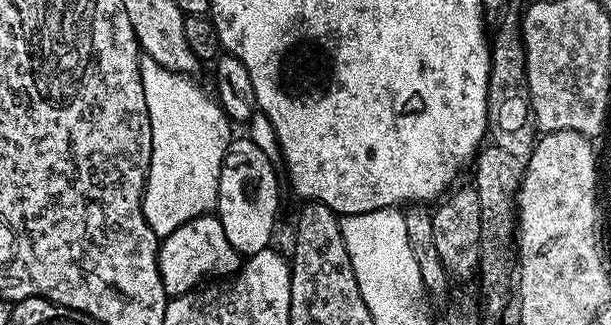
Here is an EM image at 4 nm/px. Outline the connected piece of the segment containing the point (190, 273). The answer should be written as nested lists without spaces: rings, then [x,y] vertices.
[[[212,213],[186,221],[186,225],[174,229],[174,233],[163,236],[160,245],[158,269],[164,292],[170,297],[190,293],[205,281],[220,281],[225,277],[231,277],[241,266],[242,256],[226,238],[226,229],[222,229],[222,221]]]

